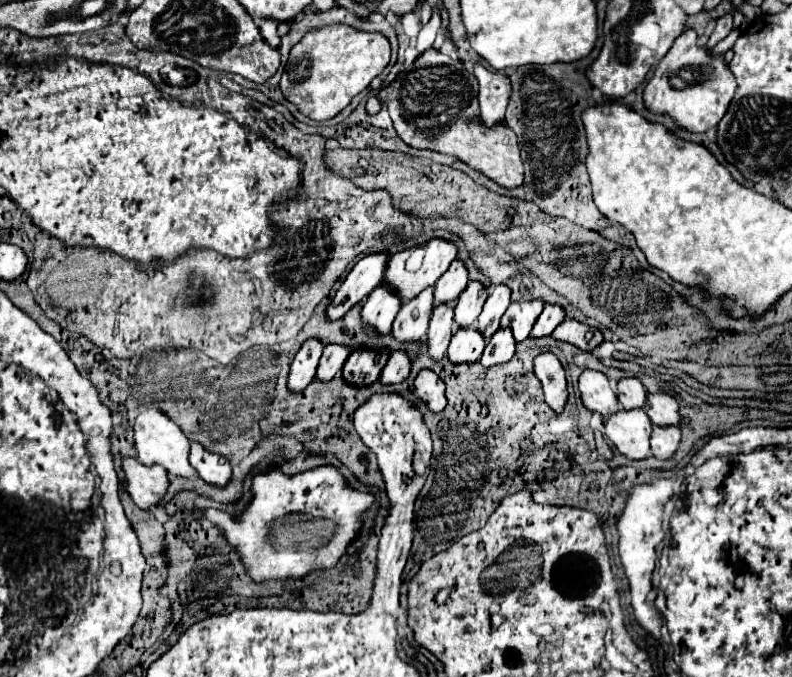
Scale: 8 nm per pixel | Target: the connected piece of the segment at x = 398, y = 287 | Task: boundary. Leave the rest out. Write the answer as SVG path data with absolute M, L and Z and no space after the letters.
M440 237L428 239L422 245L416 245L416 247L394 253L388 261L386 275L384 275L382 283L390 285L402 297L402 301L412 299L414 295L418 295L428 285L434 285L436 279L446 271L448 263L456 259L456 255L458 255L458 247L456 247L454 241L446 241L446 239L440 239Z

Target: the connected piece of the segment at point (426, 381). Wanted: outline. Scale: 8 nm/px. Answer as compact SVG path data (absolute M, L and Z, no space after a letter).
M422 369L414 381L414 389L416 389L416 397L420 401L426 401L428 407L432 411L442 411L446 407L446 397L444 397L444 383L440 381L440 377L430 371L430 369Z

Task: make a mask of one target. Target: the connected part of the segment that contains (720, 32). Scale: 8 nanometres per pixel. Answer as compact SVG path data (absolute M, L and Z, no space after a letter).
M726 13L726 15L722 15L720 19L718 19L718 23L716 23L716 29L714 29L714 33L710 35L710 39L708 39L708 47L712 49L714 45L718 45L730 31L732 31L732 25L734 25L734 17L732 17L732 13Z

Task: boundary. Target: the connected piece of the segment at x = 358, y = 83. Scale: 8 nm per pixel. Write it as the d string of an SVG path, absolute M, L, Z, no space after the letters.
M346 23L310 29L290 51L280 89L306 117L324 121L342 111L354 95L364 91L390 61L390 43L382 33L362 31Z

